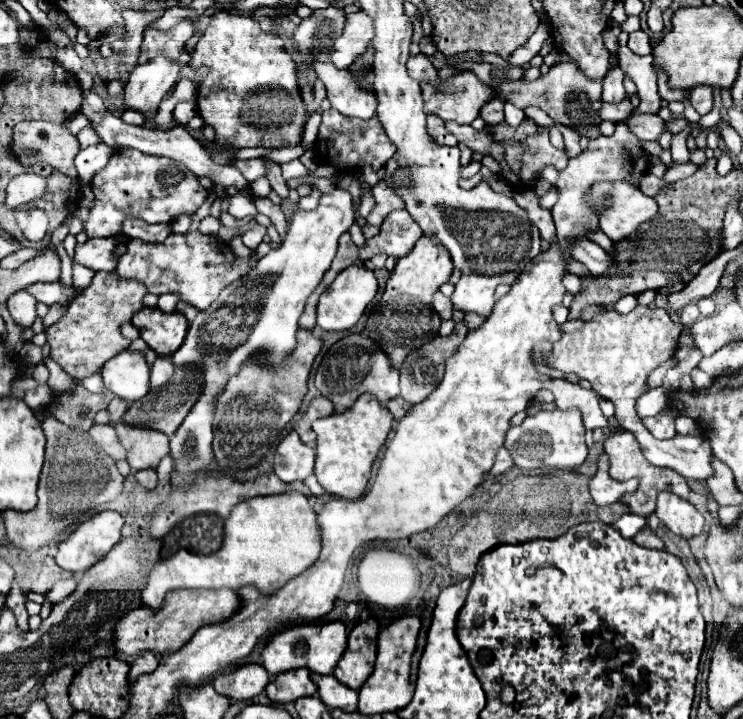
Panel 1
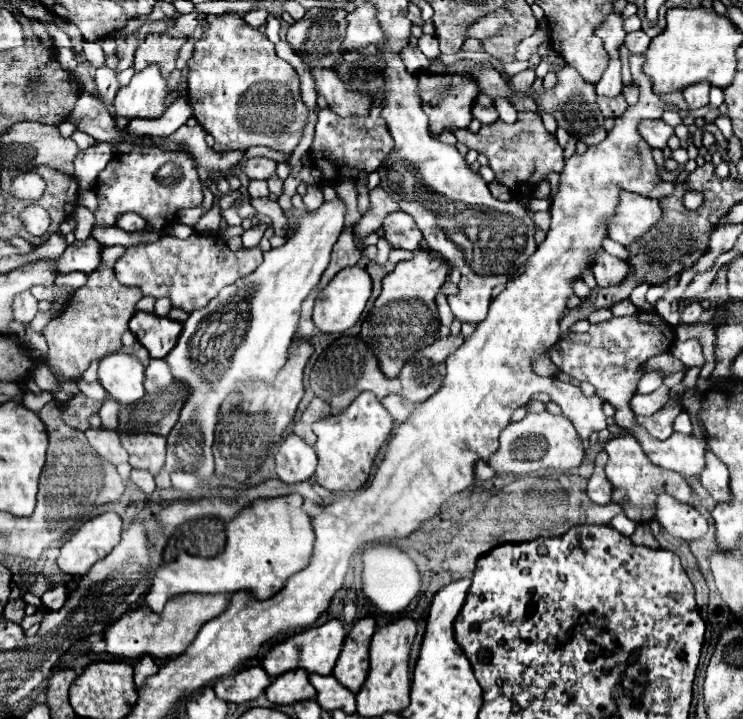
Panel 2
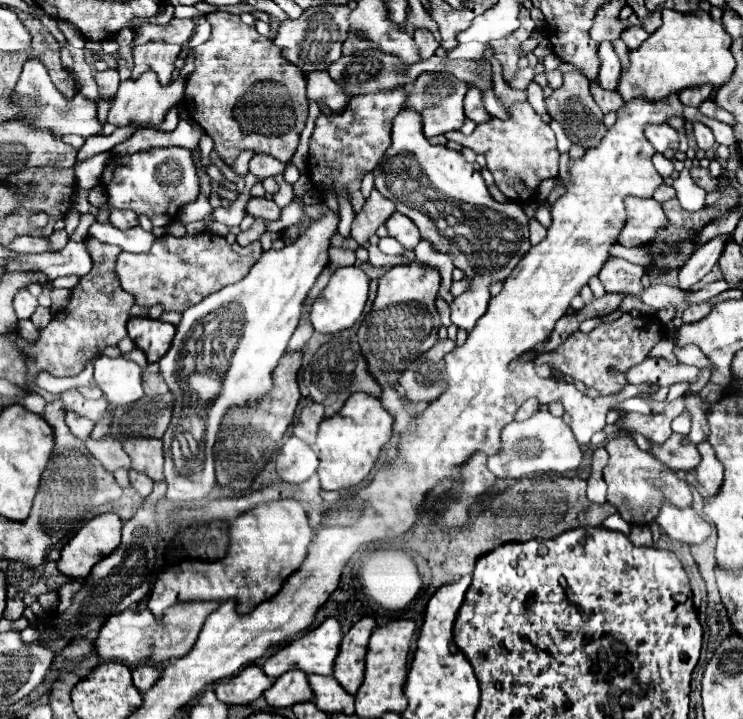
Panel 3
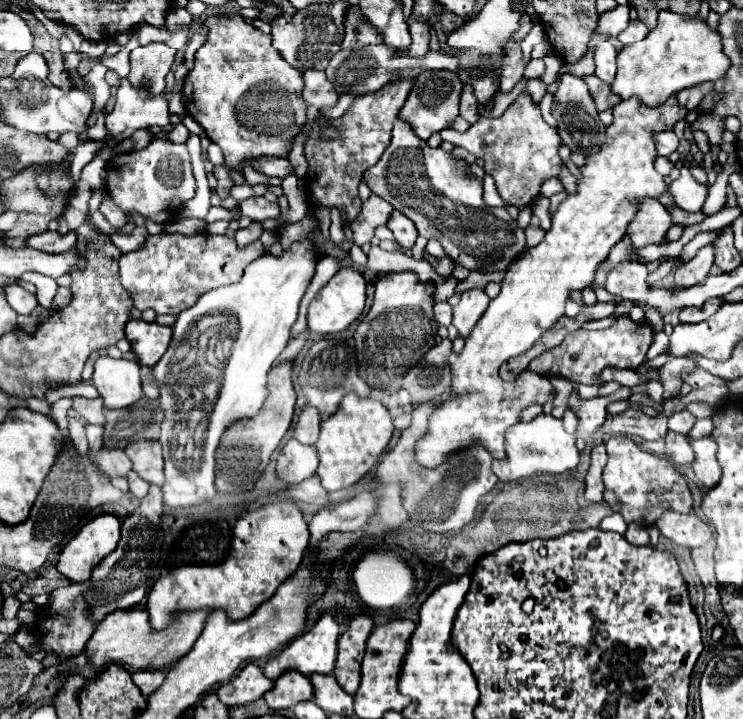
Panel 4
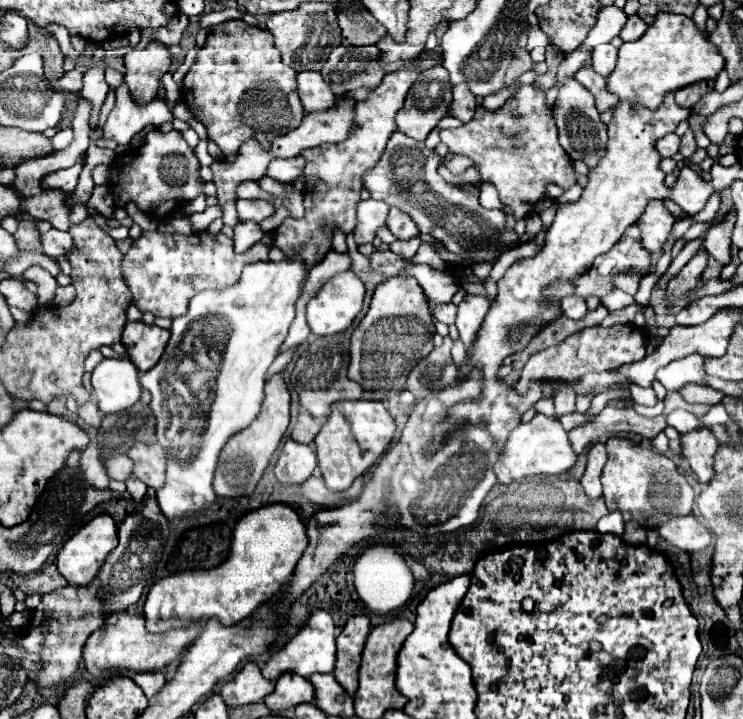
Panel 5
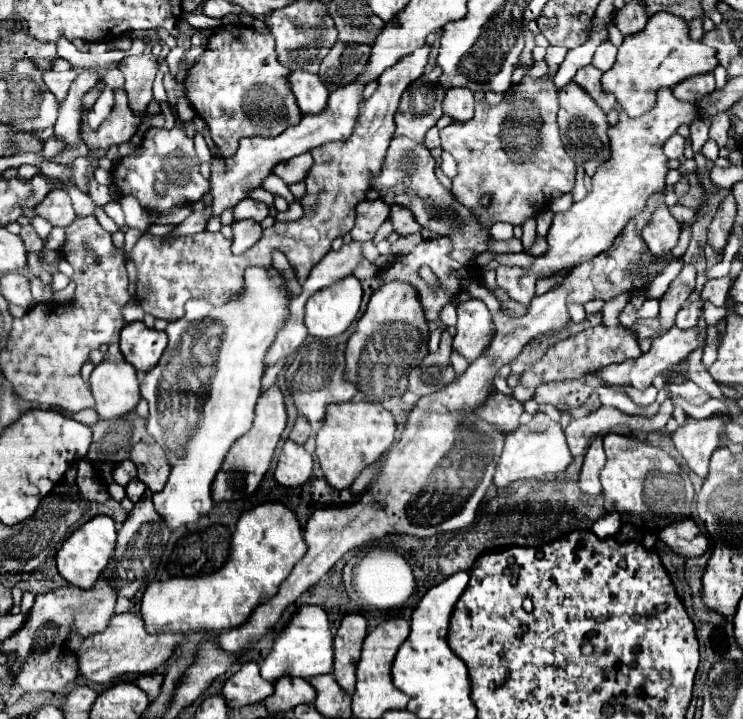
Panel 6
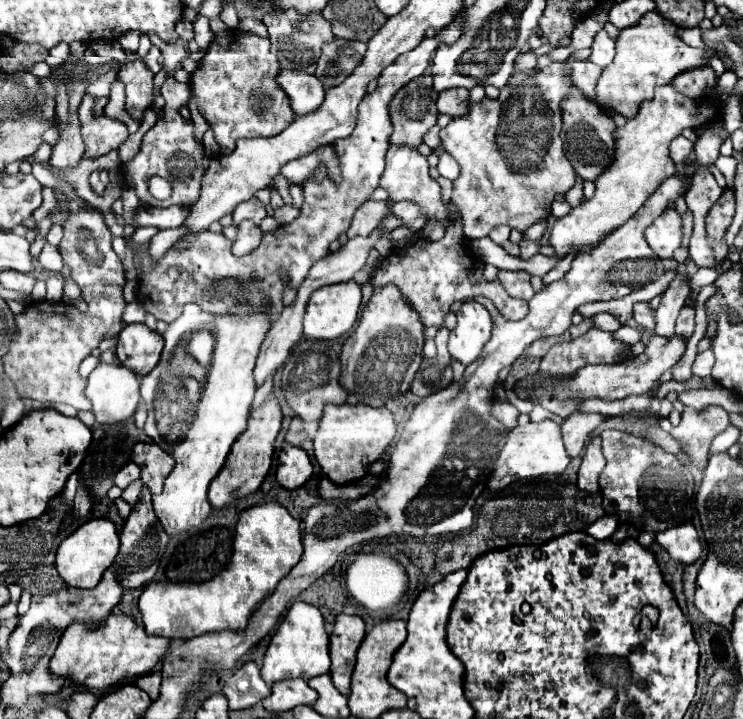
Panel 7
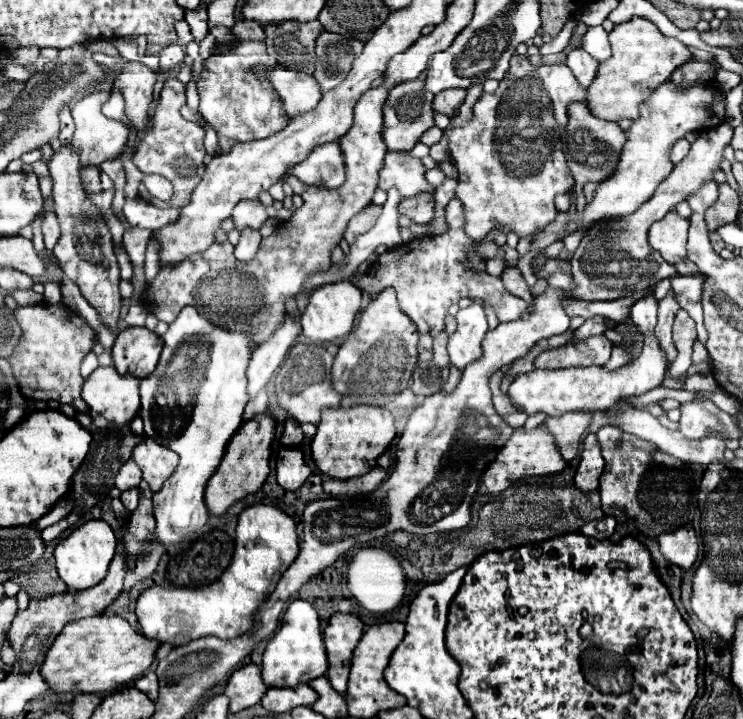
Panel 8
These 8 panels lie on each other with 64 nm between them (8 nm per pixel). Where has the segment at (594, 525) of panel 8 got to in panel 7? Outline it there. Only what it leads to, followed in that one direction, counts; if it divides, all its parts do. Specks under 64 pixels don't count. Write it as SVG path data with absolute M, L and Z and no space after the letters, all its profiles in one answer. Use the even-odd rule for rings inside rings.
M606 514L602 518L598 518L594 524L590 524L586 528L586 532L590 536L596 536L598 540L608 540L618 528L618 516L612 516L612 514Z

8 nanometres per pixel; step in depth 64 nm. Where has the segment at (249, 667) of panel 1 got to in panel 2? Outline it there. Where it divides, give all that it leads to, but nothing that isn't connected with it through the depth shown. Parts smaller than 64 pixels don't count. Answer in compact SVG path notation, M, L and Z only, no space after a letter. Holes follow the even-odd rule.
M262 666L244 668L232 676L224 676L214 684L218 698L226 702L248 702L258 698L270 684L270 676Z

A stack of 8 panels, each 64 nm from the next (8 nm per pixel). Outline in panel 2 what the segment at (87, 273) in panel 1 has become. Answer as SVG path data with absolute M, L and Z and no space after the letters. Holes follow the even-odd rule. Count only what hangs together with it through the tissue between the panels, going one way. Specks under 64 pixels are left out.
M70 272L66 276L58 276L56 278L56 286L70 286L70 288L80 288L87 281L87 274L82 274L82 272Z

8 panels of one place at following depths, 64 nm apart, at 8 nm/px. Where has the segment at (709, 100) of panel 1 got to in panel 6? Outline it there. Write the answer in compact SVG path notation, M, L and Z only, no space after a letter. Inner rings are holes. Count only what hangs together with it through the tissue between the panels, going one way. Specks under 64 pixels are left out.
M712 74L694 76L692 80L680 82L672 92L674 92L674 96L680 98L682 102L696 104L696 102L700 102L706 94L714 92L714 76L712 76Z

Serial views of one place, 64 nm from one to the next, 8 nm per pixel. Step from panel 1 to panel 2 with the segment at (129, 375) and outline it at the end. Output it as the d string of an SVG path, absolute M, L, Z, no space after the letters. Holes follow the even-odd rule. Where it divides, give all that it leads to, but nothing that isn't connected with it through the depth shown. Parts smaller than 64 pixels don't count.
M116 352L102 358L98 376L106 392L120 404L132 404L144 396L144 366L132 354Z

